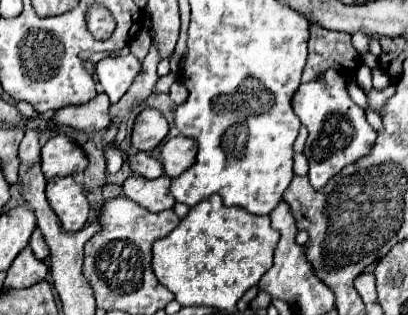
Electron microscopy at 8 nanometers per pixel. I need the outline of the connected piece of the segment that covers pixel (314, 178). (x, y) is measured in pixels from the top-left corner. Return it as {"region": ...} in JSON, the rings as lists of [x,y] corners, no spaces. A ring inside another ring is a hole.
{"region":[[[328,69],[318,81],[302,83],[292,97],[292,109],[302,125],[308,127],[304,155],[310,163],[308,177],[314,189],[322,189],[330,177],[340,173],[342,167],[364,157],[364,153],[374,145],[376,131],[368,125],[364,109],[350,99],[346,91],[346,77],[336,69]]]}

